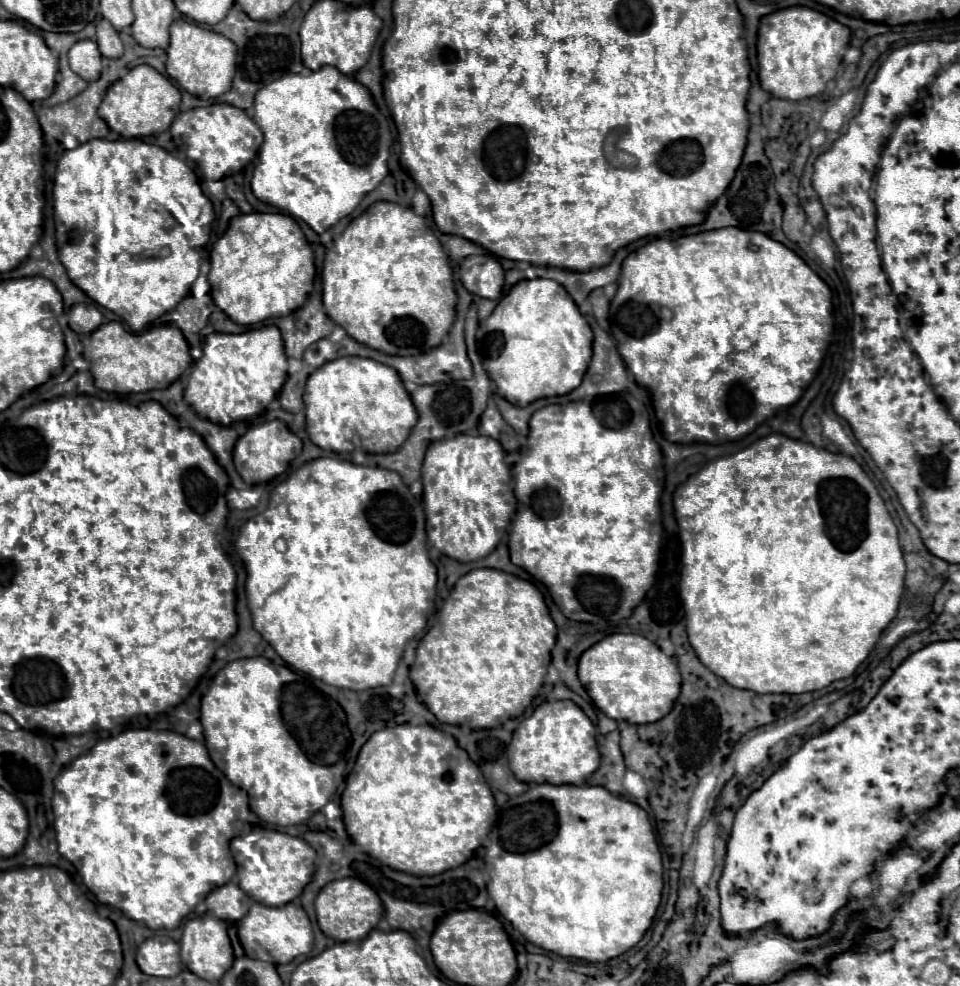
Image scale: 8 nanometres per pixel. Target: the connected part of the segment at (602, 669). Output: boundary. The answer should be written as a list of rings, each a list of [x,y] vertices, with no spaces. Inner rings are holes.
[[[613,633],[589,647],[579,659],[579,679],[607,717],[627,723],[659,721],[671,711],[681,687],[677,663],[653,641],[635,633]]]

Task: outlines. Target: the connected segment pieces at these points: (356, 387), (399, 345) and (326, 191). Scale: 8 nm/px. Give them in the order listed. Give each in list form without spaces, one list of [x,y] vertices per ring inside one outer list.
[[[339,357],[313,371],[303,401],[311,441],[335,453],[351,453],[355,447],[367,453],[391,453],[417,423],[417,411],[397,371],[363,357]]]
[[[379,201],[379,203],[371,205],[363,215],[353,219],[347,225],[347,229],[343,231],[343,235],[335,241],[333,251],[325,255],[321,279],[323,279],[323,307],[325,307],[325,313],[337,325],[341,325],[349,333],[349,337],[353,337],[355,341],[359,341],[359,343],[363,343],[363,345],[367,345],[371,349],[383,351],[387,355],[419,355],[419,353],[425,353],[425,351],[437,347],[443,341],[443,337],[449,333],[449,329],[453,325],[453,319],[455,319],[457,295],[455,295],[455,287],[453,287],[453,271],[451,271],[451,265],[449,265],[449,257],[443,251],[439,239],[433,235],[433,231],[425,225],[425,219],[421,215],[417,215],[413,209],[401,207],[397,203]]]
[[[321,67],[319,71],[307,69],[305,73],[286,73],[285,77],[265,85],[255,95],[255,115],[253,115],[253,121],[261,127],[263,135],[265,135],[265,141],[261,145],[261,151],[259,151],[259,165],[255,167],[253,179],[251,179],[253,195],[259,201],[263,201],[263,203],[275,205],[281,211],[287,211],[287,215],[305,221],[315,233],[325,233],[339,219],[351,215],[355,211],[355,207],[361,203],[361,199],[365,197],[365,193],[373,191],[383,181],[383,177],[387,175],[387,159],[389,159],[389,149],[391,149],[391,131],[389,131],[389,125],[387,125],[387,119],[375,107],[369,89],[363,87],[361,83],[357,83],[353,77],[347,77],[347,75],[339,73],[335,67]]]

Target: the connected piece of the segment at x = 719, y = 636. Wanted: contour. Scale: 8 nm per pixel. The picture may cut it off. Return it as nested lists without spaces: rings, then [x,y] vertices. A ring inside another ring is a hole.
[[[781,433],[769,435],[753,443],[751,447],[715,459],[698,473],[681,483],[673,493],[673,509],[679,525],[681,539],[680,599],[685,612],[686,633],[697,657],[715,675],[723,677],[729,685],[737,689],[749,689],[756,694],[799,695],[823,689],[837,679],[851,677],[855,669],[867,659],[873,645],[877,643],[881,631],[897,615],[897,607],[903,595],[905,561],[899,547],[897,527],[877,491],[873,481],[865,471],[847,455],[829,453],[805,441],[789,439]]]

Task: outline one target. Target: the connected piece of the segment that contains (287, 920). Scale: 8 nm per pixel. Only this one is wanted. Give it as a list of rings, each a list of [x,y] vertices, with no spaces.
[[[253,903],[251,911],[239,921],[237,935],[247,957],[271,963],[289,963],[297,955],[309,953],[313,947],[313,929],[309,917],[303,907],[295,903],[287,903],[283,907]]]

